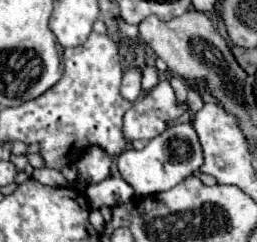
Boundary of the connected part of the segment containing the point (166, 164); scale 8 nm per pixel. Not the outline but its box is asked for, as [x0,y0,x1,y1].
[117,124,203,196]

